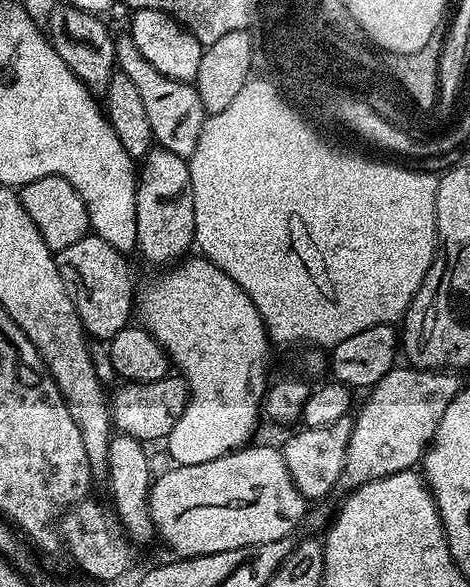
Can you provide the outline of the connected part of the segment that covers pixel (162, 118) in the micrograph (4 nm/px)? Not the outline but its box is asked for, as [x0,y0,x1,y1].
[115,34,207,157]

